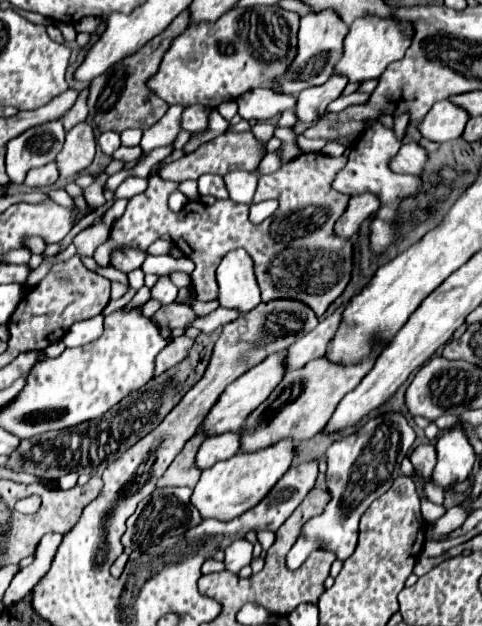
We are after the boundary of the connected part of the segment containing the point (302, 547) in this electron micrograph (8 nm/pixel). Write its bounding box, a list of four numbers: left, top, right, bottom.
[287,412,415,570]

